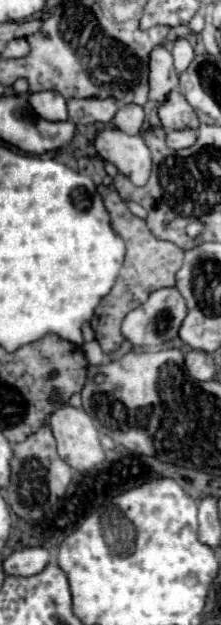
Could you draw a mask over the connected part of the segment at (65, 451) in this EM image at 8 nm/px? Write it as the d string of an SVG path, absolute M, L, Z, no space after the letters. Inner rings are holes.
M61 404L51 414L49 426L55 434L61 460L77 472L91 470L105 460L99 432L83 408Z

